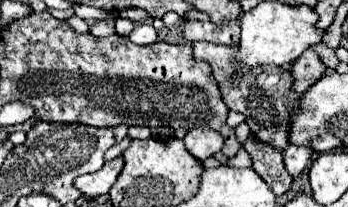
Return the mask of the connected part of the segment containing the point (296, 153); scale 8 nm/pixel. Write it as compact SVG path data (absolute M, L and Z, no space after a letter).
M289 145L287 153L283 155L283 161L285 161L285 169L289 171L291 177L297 177L311 161L311 155L315 151L311 147L299 147L299 145Z

